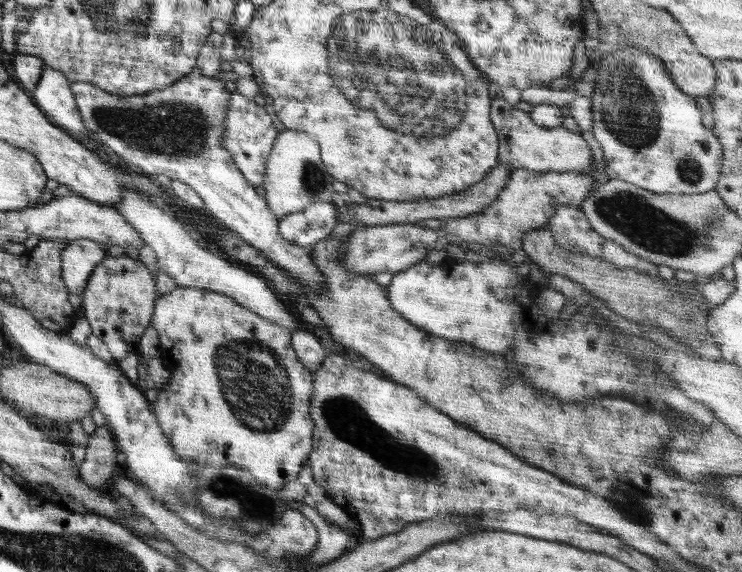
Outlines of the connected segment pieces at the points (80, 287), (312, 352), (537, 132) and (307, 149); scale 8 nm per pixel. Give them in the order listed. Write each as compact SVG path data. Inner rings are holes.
M86 238L69 241L62 251L62 280L71 294L82 296L94 269L108 254L101 243Z
M298 329L291 333L291 346L295 350L298 360L310 372L321 367L329 353L322 340L306 330Z
M502 97L491 100L490 118L499 138L498 165L508 165L510 172L528 169L586 174L592 170L592 150L580 132L572 132L564 126L546 128L535 125L529 113L523 113Z
M279 130L272 151L266 162L264 183L262 183L266 206L274 214L276 220L282 220L288 214L302 212L306 206L314 202L332 202L332 182L334 178L328 174L321 162L321 148L317 140L302 131Z

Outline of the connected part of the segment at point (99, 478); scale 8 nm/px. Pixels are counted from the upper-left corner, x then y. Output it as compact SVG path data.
M106 426L97 428L88 437L85 459L79 464L79 475L82 482L98 489L122 468L116 460L117 446Z

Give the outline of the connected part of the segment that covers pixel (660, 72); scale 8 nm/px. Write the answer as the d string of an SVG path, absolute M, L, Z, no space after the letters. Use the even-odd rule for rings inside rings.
M635 42L596 62L595 91L592 94L592 134L603 150L611 175L650 192L700 194L715 188L720 179L723 151L718 137L702 124L702 112L694 97L684 94L669 77L661 60L640 50Z

